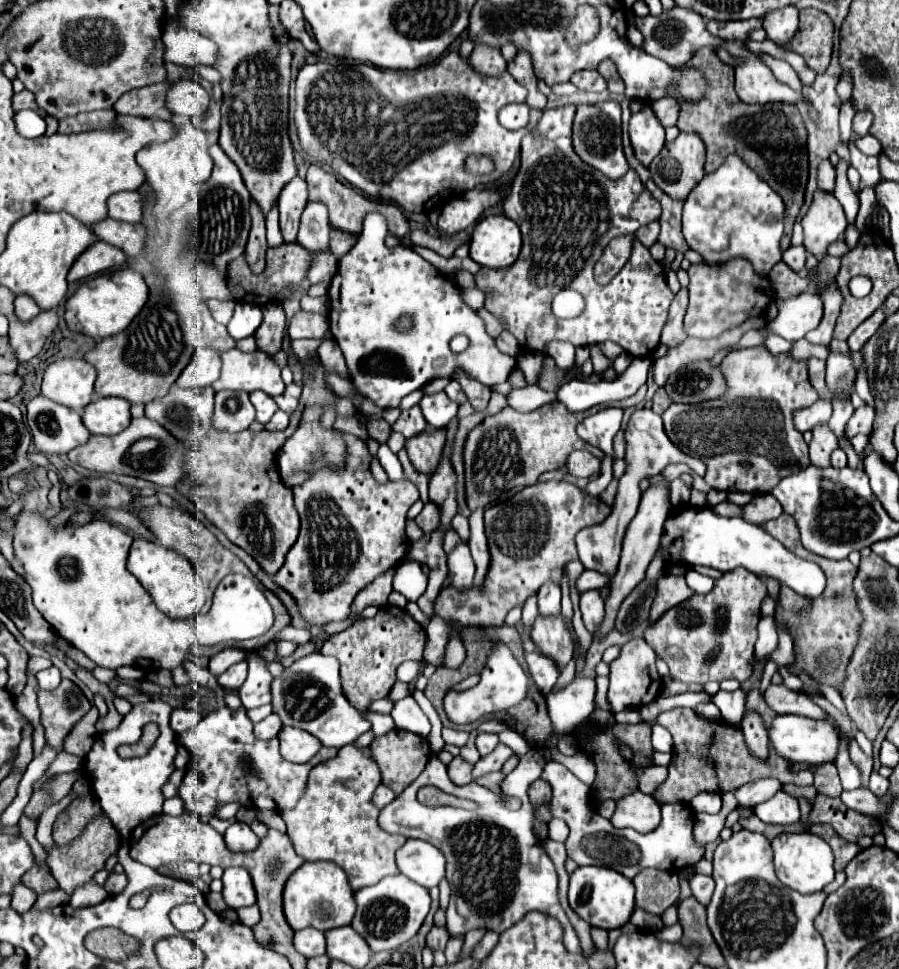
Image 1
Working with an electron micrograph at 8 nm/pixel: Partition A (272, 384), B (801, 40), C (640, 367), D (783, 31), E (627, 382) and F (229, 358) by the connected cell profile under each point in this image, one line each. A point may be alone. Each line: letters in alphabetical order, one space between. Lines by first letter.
A F
B
C E
D

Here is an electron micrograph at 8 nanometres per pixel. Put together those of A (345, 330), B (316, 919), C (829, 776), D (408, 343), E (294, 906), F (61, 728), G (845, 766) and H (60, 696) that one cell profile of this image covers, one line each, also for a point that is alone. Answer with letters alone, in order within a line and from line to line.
A D
B E
C
F H
G

